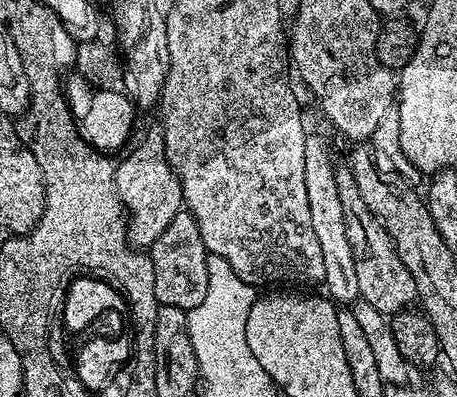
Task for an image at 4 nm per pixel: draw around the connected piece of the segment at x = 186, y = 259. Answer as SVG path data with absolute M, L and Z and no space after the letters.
M185 210L178 212L176 218L168 222L164 234L156 238L148 255L155 271L155 292L160 305L189 310L204 302L204 294L208 294L208 253L193 214Z

